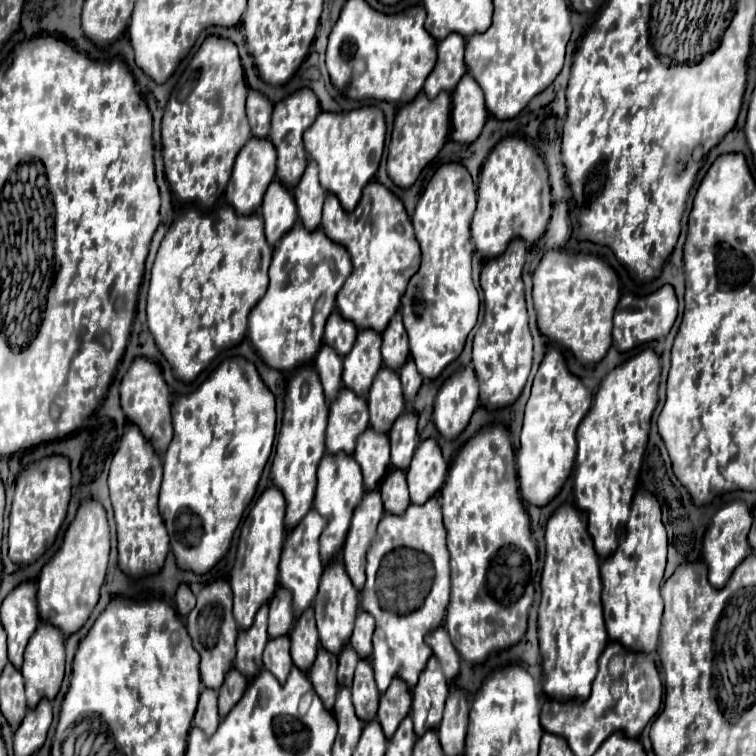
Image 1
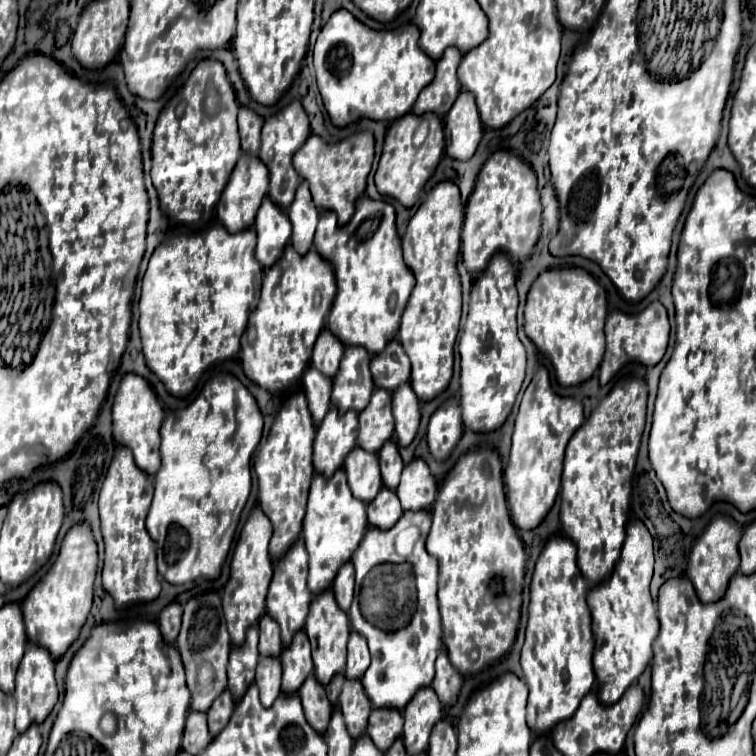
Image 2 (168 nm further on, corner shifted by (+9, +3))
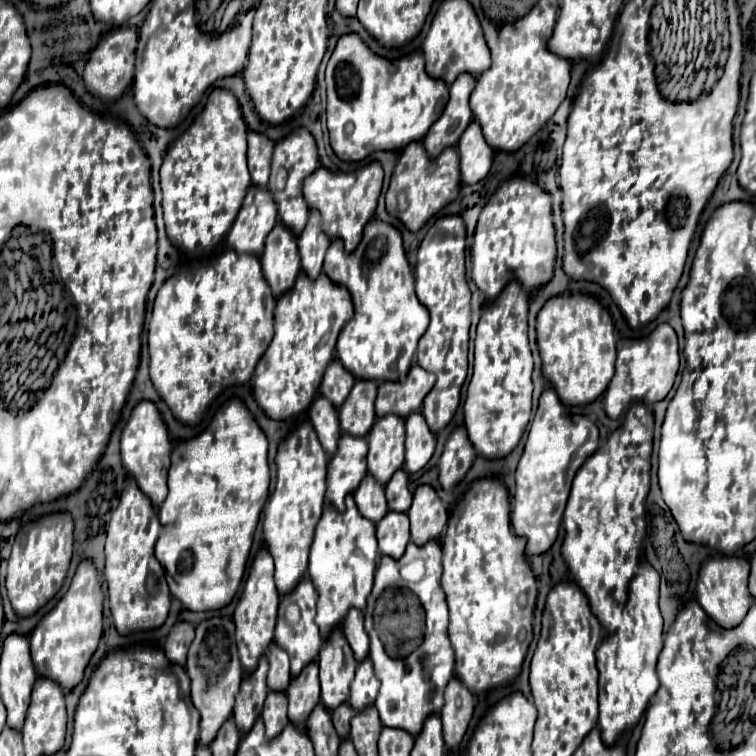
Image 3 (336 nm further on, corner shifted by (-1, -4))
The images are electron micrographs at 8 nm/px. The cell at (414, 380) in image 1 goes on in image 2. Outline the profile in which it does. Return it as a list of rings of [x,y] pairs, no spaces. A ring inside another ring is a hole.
[[[408,383],[400,385],[400,389],[392,393],[392,413],[396,419],[396,443],[408,447],[420,425],[420,401]]]

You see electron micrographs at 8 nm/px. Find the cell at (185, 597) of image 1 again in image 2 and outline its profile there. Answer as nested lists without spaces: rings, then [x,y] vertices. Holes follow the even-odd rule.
[[[170,603],[158,617],[158,627],[170,645],[176,643],[176,633],[180,631],[180,621],[182,621],[182,605],[180,603]]]

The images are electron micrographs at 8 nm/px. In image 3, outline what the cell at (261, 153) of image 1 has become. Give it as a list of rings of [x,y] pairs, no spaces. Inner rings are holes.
[[[250,186],[244,204],[226,236],[226,242],[238,254],[262,254],[264,240],[278,220],[278,206],[268,188]]]

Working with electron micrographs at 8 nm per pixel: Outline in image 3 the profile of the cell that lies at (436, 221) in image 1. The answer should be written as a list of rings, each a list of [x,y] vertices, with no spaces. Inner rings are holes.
[[[460,214],[438,218],[426,232],[416,260],[416,294],[430,312],[430,326],[418,342],[418,364],[436,374],[436,384],[422,404],[422,414],[432,432],[442,430],[460,404],[460,388],[468,372],[468,330],[470,330],[470,288],[464,268],[466,226]]]

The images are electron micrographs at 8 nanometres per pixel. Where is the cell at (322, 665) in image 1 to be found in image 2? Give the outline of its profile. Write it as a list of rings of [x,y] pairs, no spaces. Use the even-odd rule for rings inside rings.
[[[310,675],[304,685],[298,691],[298,697],[302,701],[302,709],[306,715],[306,721],[312,725],[312,729],[320,735],[326,733],[328,729],[328,721],[332,715],[332,705],[326,697],[326,689],[324,685],[320,685],[316,681],[314,675]]]

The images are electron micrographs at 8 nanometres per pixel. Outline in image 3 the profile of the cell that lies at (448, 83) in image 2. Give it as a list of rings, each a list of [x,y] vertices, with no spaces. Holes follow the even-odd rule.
[[[462,72],[452,84],[450,84],[450,98],[442,112],[442,116],[430,126],[426,138],[422,140],[428,154],[434,158],[446,144],[456,146],[458,138],[462,136],[466,124],[472,120],[472,110],[468,106],[468,96],[474,90],[474,76],[468,72]]]

